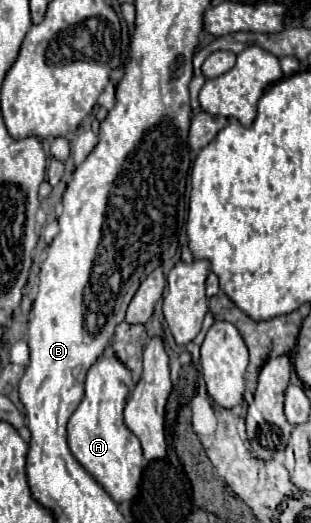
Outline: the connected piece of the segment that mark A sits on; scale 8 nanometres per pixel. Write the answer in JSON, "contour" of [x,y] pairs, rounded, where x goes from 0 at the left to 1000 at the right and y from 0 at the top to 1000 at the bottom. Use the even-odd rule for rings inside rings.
{"contour":[[[334,681],[289,700],[277,715],[277,753],[219,807],[219,853],[238,876],[379,964],[412,960],[444,945],[463,880],[450,841],[392,803],[392,784],[418,753],[412,738],[424,738],[418,707],[373,681]]]}

